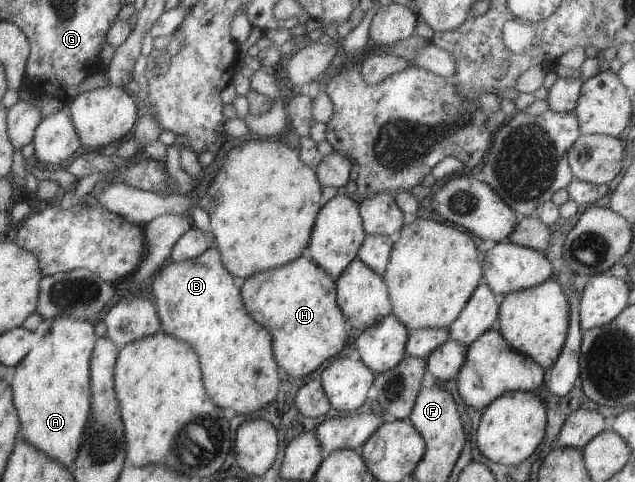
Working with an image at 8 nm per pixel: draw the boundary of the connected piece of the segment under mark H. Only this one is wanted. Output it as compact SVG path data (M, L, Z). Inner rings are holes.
M300 256L298 259L285 263L267 271L259 271L243 281L240 295L247 314L261 327L269 331L273 359L276 365L290 377L305 377L313 373L328 359L337 355L345 345L347 321L339 311L336 303L334 281L309 258Z

